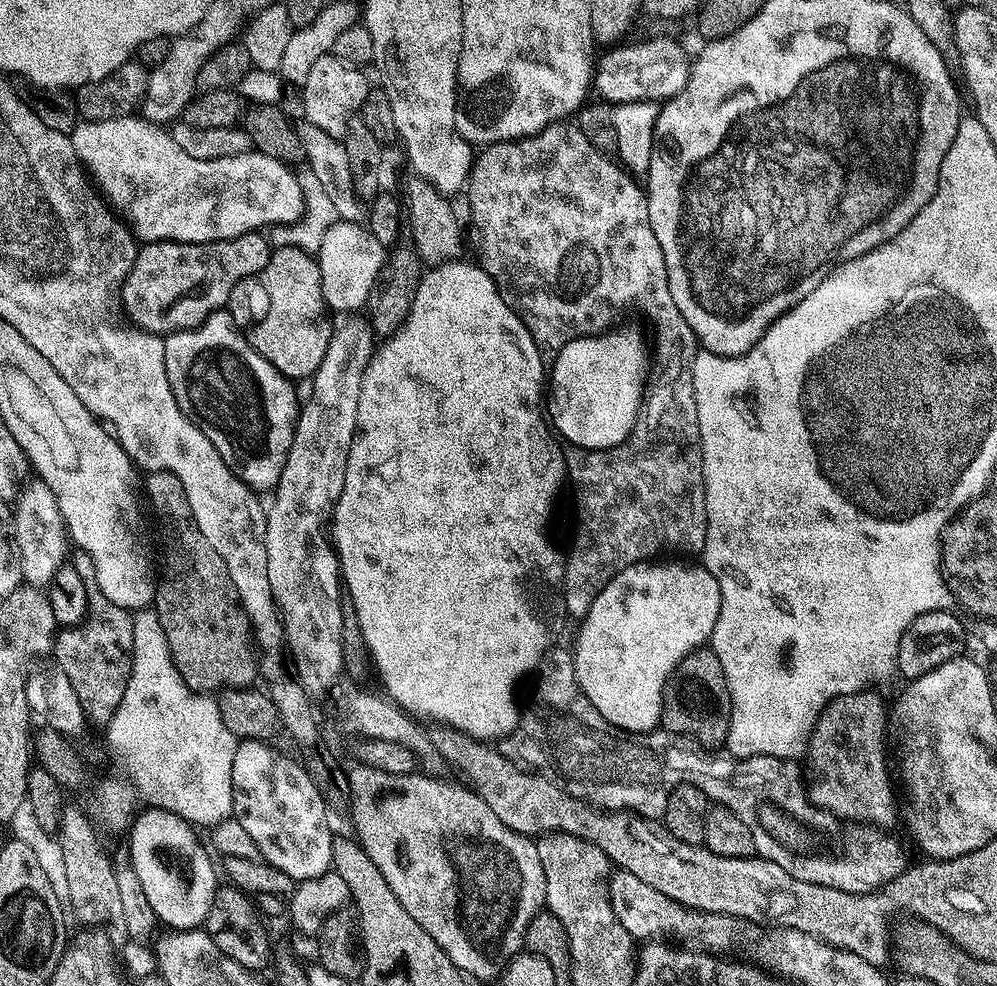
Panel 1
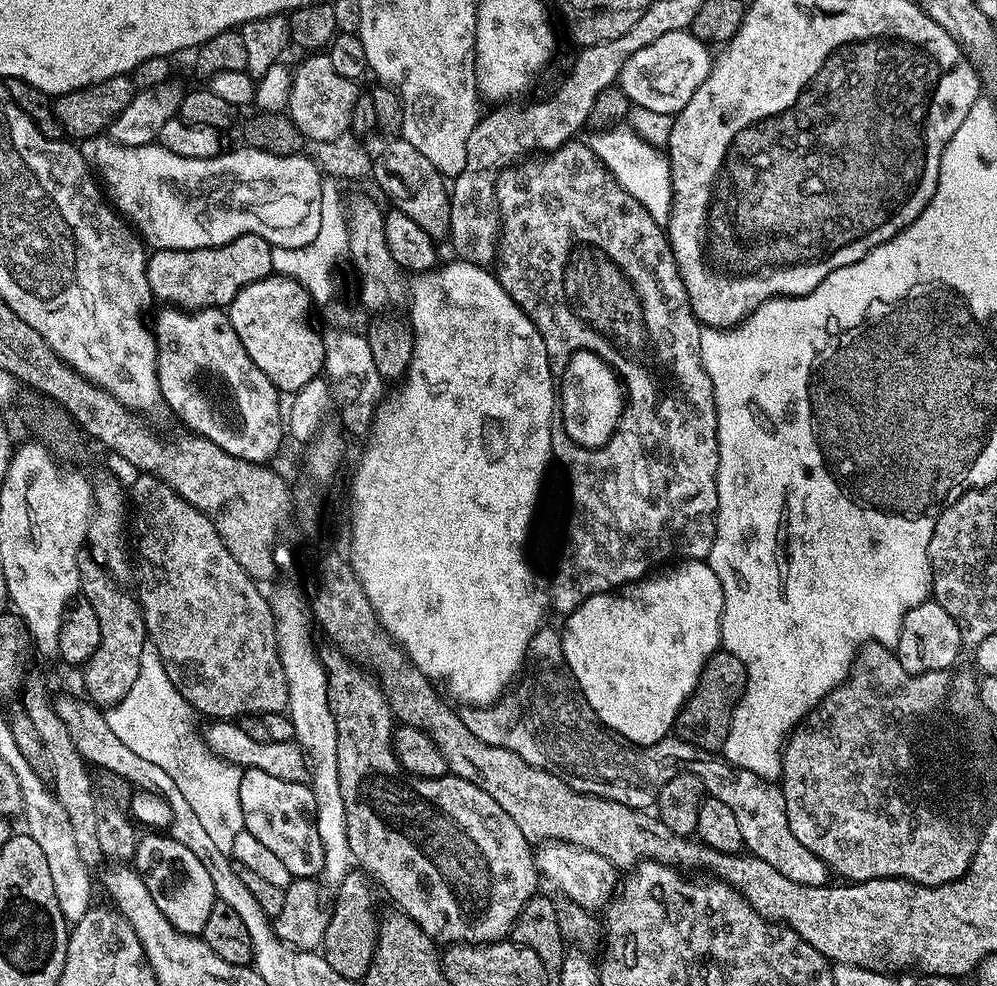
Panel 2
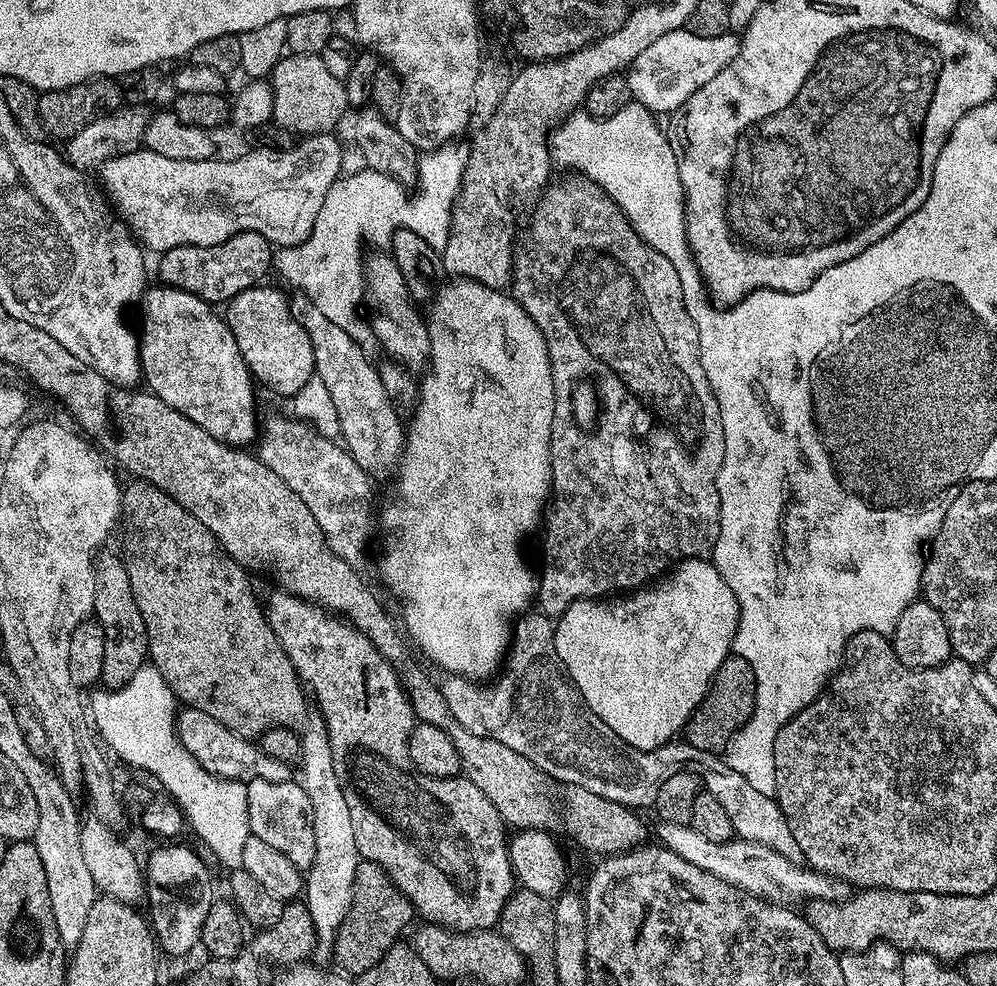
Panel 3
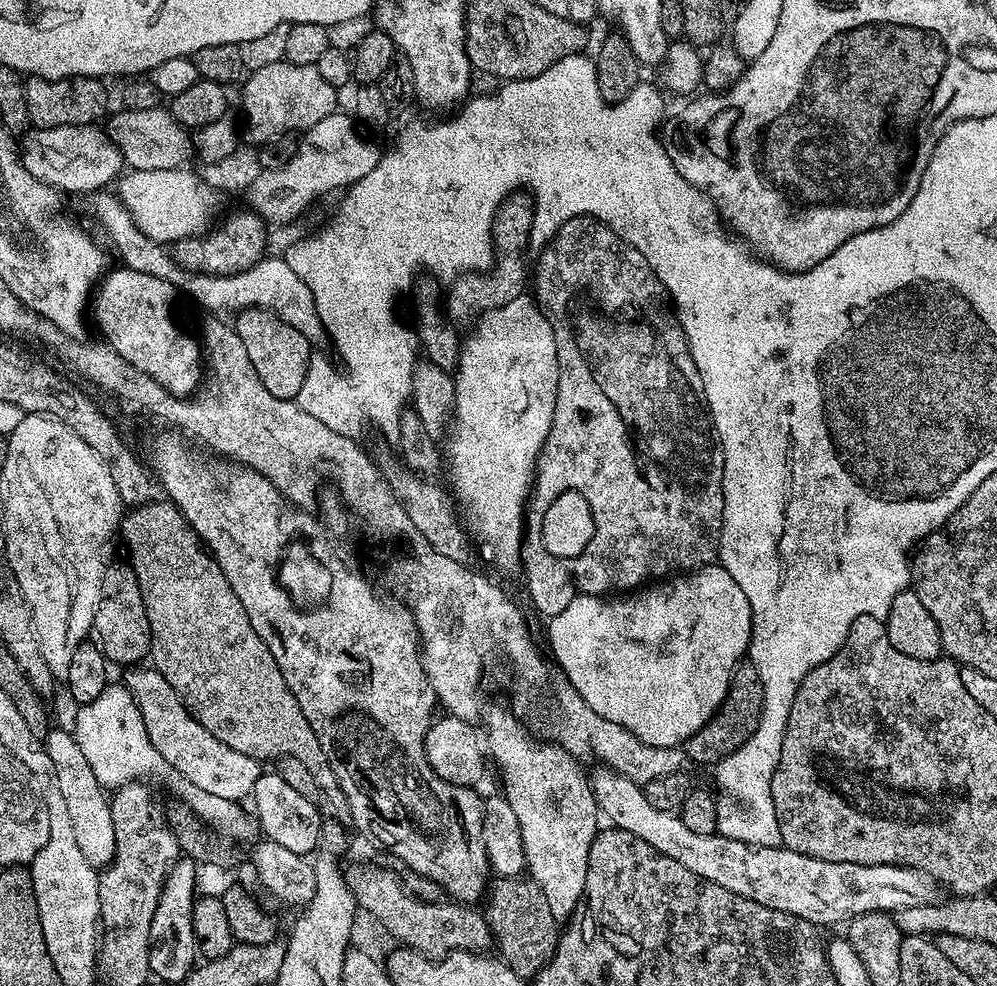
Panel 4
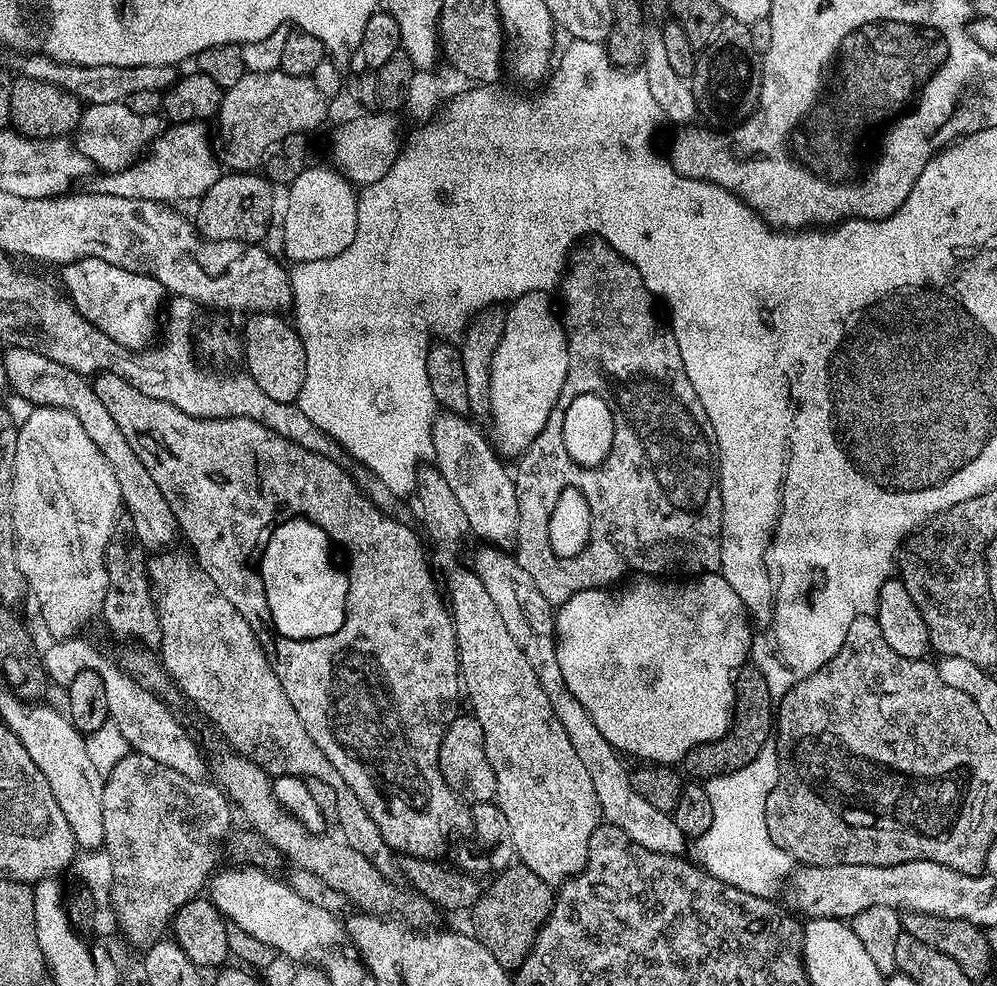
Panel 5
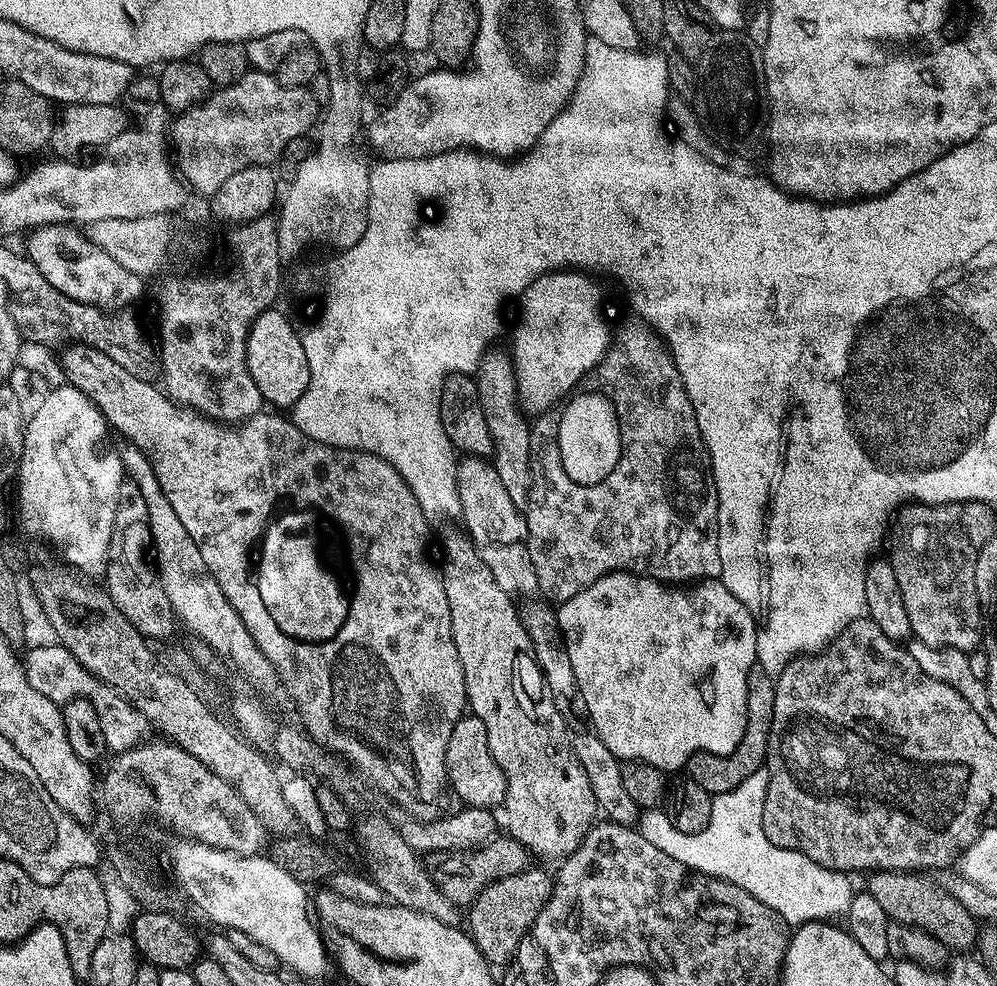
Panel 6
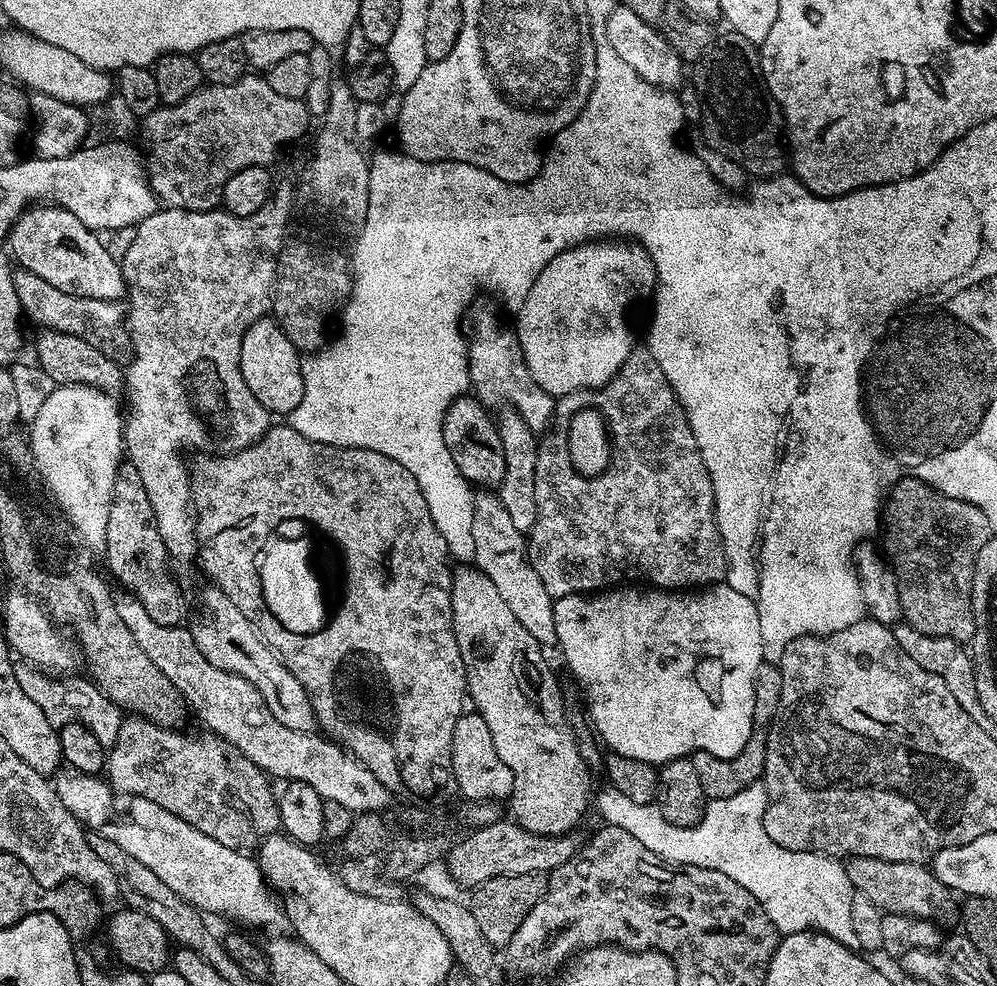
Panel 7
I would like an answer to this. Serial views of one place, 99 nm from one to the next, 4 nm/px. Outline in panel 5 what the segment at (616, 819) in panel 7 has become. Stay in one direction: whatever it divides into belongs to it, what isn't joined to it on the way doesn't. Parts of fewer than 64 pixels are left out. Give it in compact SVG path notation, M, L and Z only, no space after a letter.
M769 746L760 751L754 762L746 762L742 770L706 781L710 806L714 806L714 822L698 838L698 860L705 872L738 890L769 898L785 887L794 871L792 855L778 847L766 830L766 798L770 798L779 773L778 754L775 747Z

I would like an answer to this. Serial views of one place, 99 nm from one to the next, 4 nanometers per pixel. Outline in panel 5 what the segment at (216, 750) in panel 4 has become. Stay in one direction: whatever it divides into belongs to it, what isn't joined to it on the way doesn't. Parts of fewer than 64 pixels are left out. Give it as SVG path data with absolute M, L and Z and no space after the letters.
M64 638L52 642L48 649L43 649L42 663L44 671L55 683L67 685L82 670L93 668L102 678L106 686L106 702L111 723L118 726L122 738L126 738L129 749L133 753L154 758L154 762L162 762L188 778L204 780L204 756L196 745L196 740L184 729L184 724L163 704L161 697L137 680L130 672L125 672L119 663L116 664L108 656L100 656L100 652L88 640L81 638Z

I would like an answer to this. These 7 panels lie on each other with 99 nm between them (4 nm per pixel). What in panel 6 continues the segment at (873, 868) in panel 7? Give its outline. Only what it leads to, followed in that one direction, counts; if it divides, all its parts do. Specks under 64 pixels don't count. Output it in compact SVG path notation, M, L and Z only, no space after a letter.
M875 871L869 875L866 890L881 904L889 921L895 924L914 926L915 929L930 934L949 948L949 951L968 950L979 941L980 924L975 916L970 914L966 906L958 902L946 890L918 877L915 873L898 873Z

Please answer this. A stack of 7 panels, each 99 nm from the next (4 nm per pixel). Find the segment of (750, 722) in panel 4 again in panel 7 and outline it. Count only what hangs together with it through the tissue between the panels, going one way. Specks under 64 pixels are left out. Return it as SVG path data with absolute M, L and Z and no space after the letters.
M761 662L756 675L756 685L754 686L754 718L753 725L757 729L753 730L746 746L733 760L719 760L716 756L711 756L708 752L694 752L690 759L694 762L694 771L698 773L698 783L702 785L705 797L708 800L721 800L722 798L734 798L746 786L757 783L764 775L764 763L766 762L766 742L768 741L767 729L771 725L772 717L775 716L780 705L780 695L782 694L782 674L779 667L772 662Z

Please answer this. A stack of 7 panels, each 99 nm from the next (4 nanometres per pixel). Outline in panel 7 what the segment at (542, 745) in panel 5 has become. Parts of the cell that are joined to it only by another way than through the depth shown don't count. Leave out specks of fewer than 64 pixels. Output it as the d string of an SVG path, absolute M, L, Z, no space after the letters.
M460 566L452 573L452 629L466 670L471 707L480 713L486 726L490 726L494 750L498 750L498 758L502 758L514 774L510 805L515 822L536 835L571 833L579 826L584 811L590 808L592 780L588 777L589 765L580 753L581 745L576 744L576 736L572 733L574 728L568 718L565 697L560 697L559 686L544 676L545 653L540 644L534 642L523 629L522 622L514 618L494 582L475 566Z

